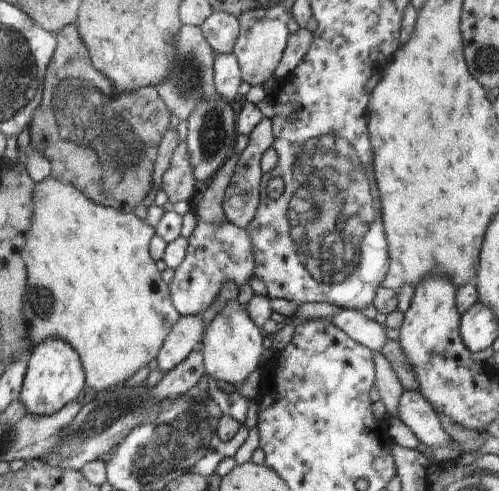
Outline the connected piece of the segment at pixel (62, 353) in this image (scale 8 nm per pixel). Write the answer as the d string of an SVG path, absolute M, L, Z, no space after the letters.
M49 339L33 346L28 356L28 368L18 400L31 415L50 416L75 400L85 388L83 362L71 344L63 339Z

